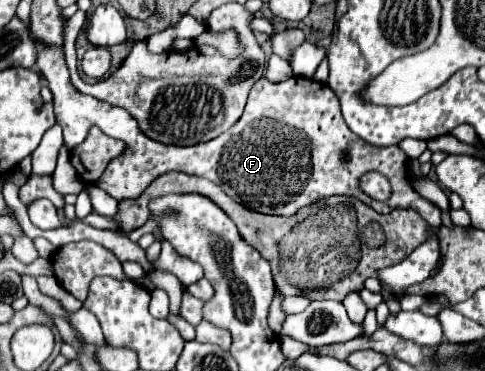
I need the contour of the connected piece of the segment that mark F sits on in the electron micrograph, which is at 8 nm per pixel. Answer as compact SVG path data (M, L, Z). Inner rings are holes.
M39 50L39 58L37 58L37 70L41 72L41 76L47 80L47 86L53 92L53 106L55 106L55 118L57 124L63 128L63 138L65 138L65 146L67 150L73 150L75 146L79 146L85 136L87 130L91 126L101 126L101 130L117 140L123 140L127 144L125 154L121 154L119 158L115 158L110 162L98 180L97 185L103 190L107 190L113 198L123 200L123 198L137 198L153 178L169 172L169 170L179 170L185 174L195 174L195 176L205 176L211 182L221 184L221 188L235 198L237 202L245 204L247 208L261 212L261 214L279 214L279 216L293 216L299 208L309 206L321 198L333 196L333 194L347 194L347 196L357 196L359 200L367 202L367 206L371 206L373 210L387 214L393 208L415 208L415 210L427 210L429 202L423 200L405 180L405 162L407 156L397 148L397 146L389 146L389 148L377 148L371 146L369 142L363 142L359 136L355 136L349 126L343 122L341 110L339 110L339 98L335 96L335 92L327 86L327 84L319 84L311 78L299 78L299 76L291 76L285 82L273 84L267 78L261 78L255 82L255 86L249 92L249 100L245 106L243 116L237 120L235 126L231 126L225 134L217 136L215 140L203 142L203 144L195 144L195 146L173 146L173 144L161 144L155 142L151 138L147 138L139 124L135 122L135 118L131 118L131 114L123 108L111 106L103 100L97 100L93 96L83 96L77 88L73 88L71 80L69 80L69 70L65 64L65 56L61 54L61 50ZM307 138L309 138L309 150L311 150L311 176L307 180ZM369 172L379 172L383 176L389 178L391 182L391 196L385 202L373 200L369 198L361 188L359 188L359 180L363 174Z

